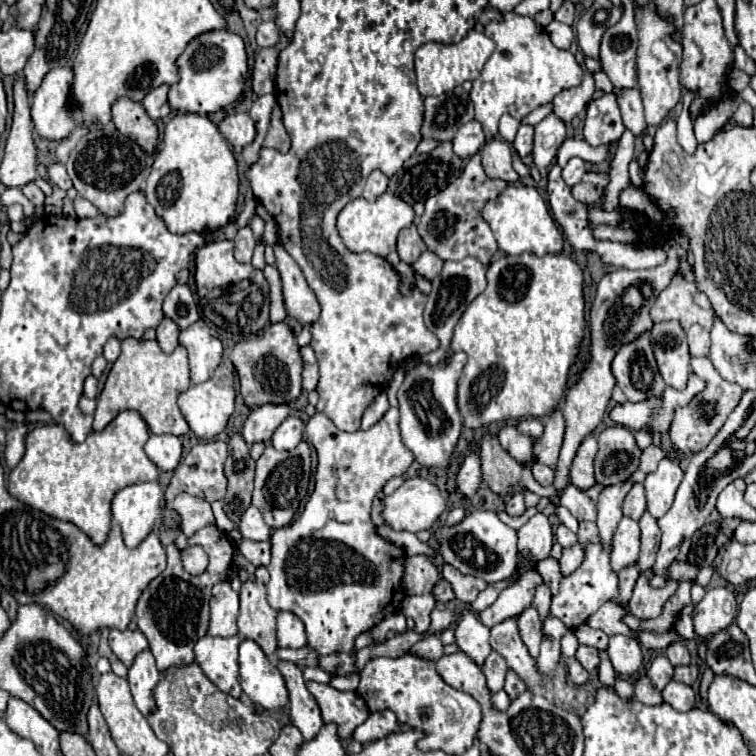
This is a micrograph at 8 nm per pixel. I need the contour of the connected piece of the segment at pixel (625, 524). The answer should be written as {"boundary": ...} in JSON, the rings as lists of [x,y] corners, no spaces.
{"boundary":[[[622,517],[616,527],[610,551],[610,565],[618,573],[624,567],[636,565],[640,551],[640,527],[630,517]]]}

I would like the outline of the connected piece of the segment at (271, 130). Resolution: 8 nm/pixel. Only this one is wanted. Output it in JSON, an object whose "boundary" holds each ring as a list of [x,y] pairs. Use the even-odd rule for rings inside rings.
{"boundary":[[[274,107],[272,109],[272,121],[270,121],[270,127],[268,127],[268,133],[264,137],[264,147],[274,147],[282,153],[286,153],[290,149],[290,137],[282,125],[282,113],[280,113],[280,107]]]}

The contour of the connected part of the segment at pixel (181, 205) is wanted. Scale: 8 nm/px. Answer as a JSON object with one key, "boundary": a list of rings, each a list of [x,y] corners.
{"boundary":[[[176,113],[164,127],[164,147],[156,153],[154,165],[146,179],[146,199],[166,223],[172,233],[202,233],[204,229],[218,229],[226,225],[236,211],[238,199],[238,171],[236,159],[230,151],[228,141],[220,135],[218,127],[204,115],[198,113]]]}

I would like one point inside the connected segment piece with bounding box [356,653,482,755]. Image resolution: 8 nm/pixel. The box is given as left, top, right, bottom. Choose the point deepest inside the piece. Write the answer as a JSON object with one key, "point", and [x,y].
{"point":[410,686]}

